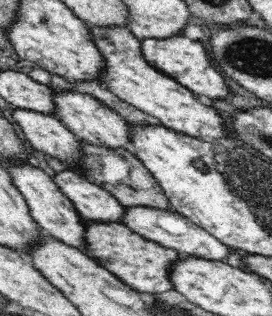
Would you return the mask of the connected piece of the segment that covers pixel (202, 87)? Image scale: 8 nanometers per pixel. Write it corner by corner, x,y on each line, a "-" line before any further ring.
183,34
172,35
166,40
155,38
142,38
140,39
141,52
143,52
143,58
147,60
147,63
154,67
158,72
162,72
164,75
177,80
183,87
190,89
197,96
204,98
205,101
210,99
223,99
227,100
227,97
231,97
231,90
225,83
223,75
218,73
213,65
209,61
207,51
200,41
191,41
187,37
183,37

